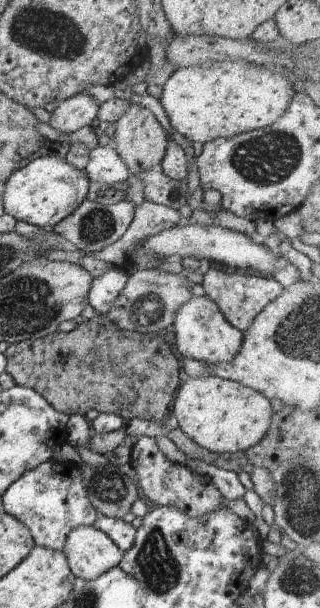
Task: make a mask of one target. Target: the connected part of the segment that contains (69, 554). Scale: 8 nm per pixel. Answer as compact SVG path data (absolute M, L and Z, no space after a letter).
M95 525L72 530L62 550L72 574L82 581L100 578L124 558L124 552Z

